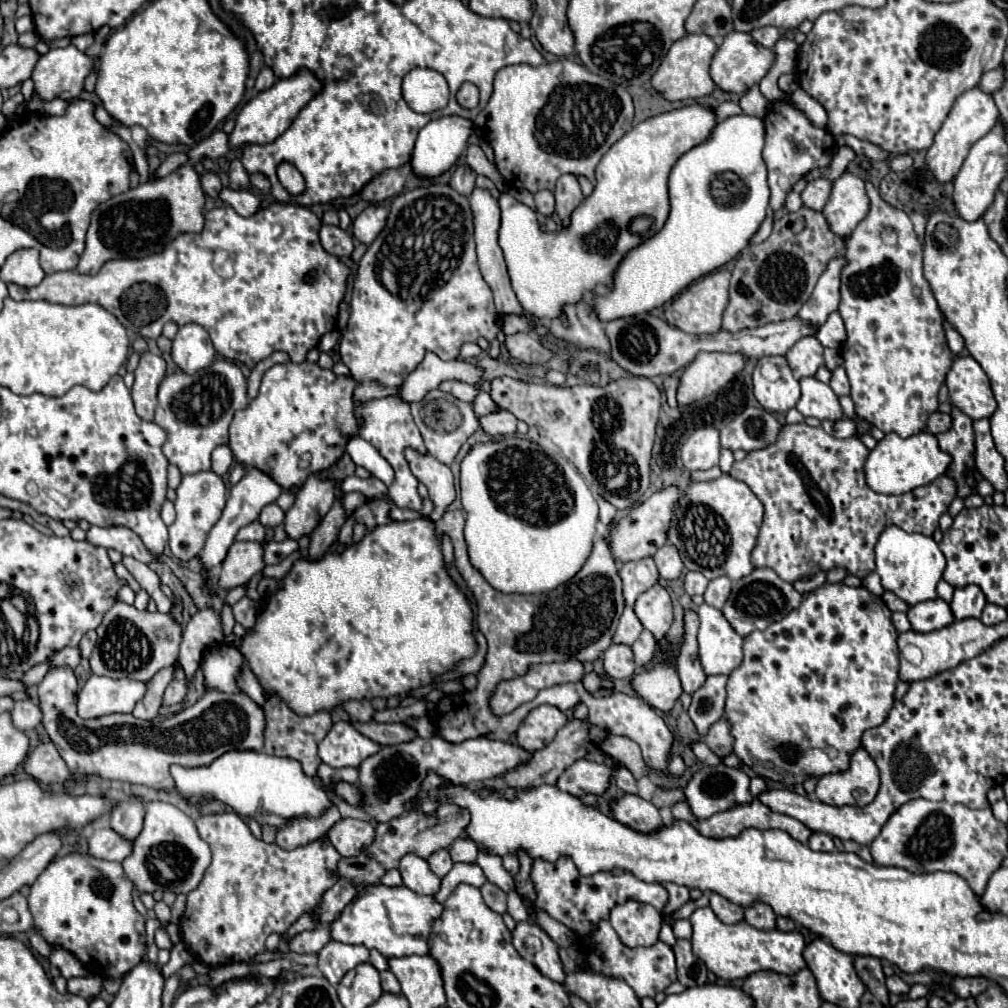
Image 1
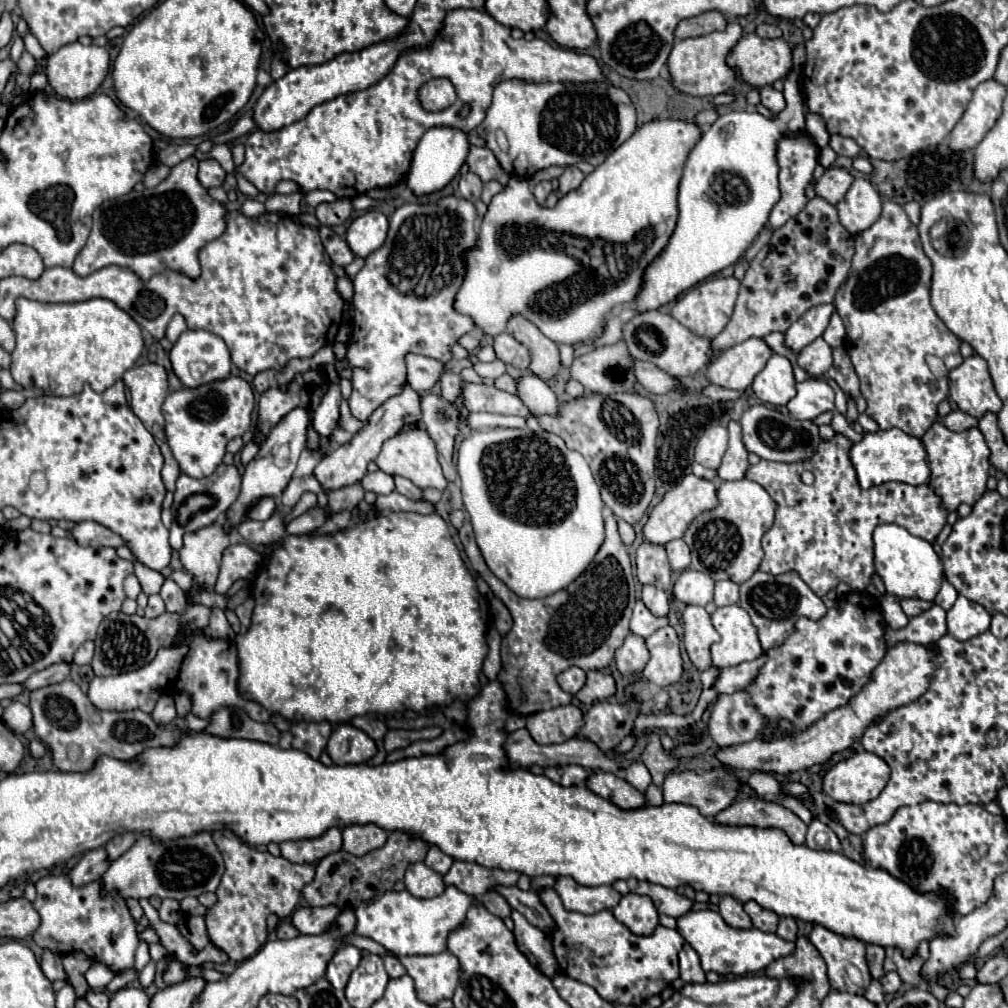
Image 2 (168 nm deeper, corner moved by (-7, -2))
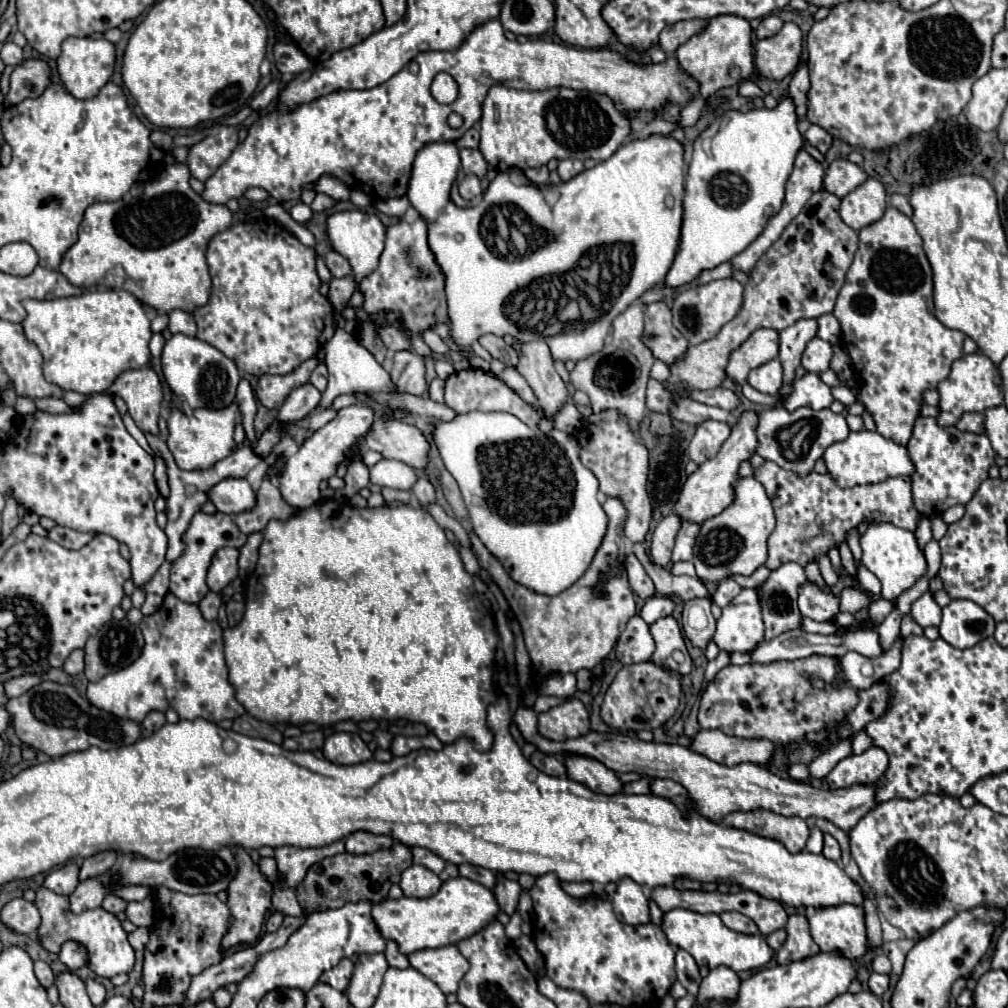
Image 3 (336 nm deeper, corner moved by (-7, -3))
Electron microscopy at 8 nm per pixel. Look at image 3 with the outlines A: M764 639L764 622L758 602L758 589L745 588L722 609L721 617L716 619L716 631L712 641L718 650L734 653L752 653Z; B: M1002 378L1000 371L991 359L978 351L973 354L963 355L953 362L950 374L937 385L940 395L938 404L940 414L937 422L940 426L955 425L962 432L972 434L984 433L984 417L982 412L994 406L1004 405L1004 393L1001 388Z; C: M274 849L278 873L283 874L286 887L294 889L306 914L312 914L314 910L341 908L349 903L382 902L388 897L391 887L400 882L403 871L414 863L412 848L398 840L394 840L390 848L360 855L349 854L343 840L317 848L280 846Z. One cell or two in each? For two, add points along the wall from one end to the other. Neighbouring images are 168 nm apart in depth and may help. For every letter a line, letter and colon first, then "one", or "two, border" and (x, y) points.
A: one
B: two, border (981, 413), (974, 411), (965, 412), (953, 424)
C: two, border (345, 851), (321, 859), (306, 872), (300, 882), (293, 888)

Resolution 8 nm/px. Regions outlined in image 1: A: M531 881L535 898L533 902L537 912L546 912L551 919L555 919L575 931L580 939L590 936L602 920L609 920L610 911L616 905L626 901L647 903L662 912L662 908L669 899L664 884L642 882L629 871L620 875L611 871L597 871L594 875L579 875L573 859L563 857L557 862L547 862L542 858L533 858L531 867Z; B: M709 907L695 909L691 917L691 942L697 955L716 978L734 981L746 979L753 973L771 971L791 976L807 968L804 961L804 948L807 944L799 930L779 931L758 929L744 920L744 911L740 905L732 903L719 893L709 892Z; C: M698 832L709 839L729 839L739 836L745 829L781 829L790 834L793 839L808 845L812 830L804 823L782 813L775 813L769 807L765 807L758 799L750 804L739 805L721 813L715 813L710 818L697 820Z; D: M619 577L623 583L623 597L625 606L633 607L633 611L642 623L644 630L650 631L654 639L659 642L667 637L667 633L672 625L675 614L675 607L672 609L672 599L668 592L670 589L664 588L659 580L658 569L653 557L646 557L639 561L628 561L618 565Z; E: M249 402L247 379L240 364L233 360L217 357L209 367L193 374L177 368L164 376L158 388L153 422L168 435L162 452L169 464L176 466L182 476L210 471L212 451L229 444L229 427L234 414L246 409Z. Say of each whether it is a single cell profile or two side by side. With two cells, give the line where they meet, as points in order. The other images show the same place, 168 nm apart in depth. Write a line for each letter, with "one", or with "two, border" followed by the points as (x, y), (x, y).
A: one
B: two, border (709, 906), (726, 923), (743, 920)
C: one
D: two, border (658, 583), (656, 582), (645, 590), (634, 601), (633, 606)
E: one

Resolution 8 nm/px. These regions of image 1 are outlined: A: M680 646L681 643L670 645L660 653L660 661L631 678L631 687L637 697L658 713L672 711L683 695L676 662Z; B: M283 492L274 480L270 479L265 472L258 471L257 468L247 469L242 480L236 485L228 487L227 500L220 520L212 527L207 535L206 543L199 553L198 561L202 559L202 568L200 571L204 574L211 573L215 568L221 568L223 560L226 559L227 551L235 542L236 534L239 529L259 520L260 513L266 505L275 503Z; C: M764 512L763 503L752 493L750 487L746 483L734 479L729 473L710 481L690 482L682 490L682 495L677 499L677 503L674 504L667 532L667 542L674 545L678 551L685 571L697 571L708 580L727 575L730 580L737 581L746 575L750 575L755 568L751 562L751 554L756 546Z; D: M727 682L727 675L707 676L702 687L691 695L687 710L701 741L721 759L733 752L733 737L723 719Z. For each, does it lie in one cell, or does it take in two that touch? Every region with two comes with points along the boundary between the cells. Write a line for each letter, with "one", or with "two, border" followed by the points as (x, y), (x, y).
A: one
B: one
C: one
D: two, border (722, 718), (711, 727), (701, 738)

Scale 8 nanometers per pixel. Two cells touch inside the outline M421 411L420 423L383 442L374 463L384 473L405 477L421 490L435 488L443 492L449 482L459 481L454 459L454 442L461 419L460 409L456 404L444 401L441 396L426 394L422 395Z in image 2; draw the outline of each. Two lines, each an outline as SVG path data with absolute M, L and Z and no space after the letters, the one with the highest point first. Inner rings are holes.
M434 394L422 395L420 424L431 436L438 451L438 461L447 482L459 481L454 459L454 442L458 435L460 409Z
M420 423L413 428L408 427L404 432L399 432L396 436L385 440L374 463L377 463L379 470L384 473L405 477L421 490L435 488L443 492L449 484L443 476L443 470L438 461L435 441Z

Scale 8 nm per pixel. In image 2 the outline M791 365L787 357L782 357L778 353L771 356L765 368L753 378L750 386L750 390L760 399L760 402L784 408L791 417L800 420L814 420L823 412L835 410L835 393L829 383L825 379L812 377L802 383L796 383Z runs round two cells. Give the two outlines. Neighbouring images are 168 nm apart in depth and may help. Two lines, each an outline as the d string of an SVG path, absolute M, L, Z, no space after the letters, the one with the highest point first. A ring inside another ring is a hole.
M774 353L765 368L753 378L750 390L762 404L784 408L796 395L796 380L791 365L787 357Z
M811 377L796 383L796 395L784 409L794 419L814 420L823 412L835 410L833 391L825 379Z

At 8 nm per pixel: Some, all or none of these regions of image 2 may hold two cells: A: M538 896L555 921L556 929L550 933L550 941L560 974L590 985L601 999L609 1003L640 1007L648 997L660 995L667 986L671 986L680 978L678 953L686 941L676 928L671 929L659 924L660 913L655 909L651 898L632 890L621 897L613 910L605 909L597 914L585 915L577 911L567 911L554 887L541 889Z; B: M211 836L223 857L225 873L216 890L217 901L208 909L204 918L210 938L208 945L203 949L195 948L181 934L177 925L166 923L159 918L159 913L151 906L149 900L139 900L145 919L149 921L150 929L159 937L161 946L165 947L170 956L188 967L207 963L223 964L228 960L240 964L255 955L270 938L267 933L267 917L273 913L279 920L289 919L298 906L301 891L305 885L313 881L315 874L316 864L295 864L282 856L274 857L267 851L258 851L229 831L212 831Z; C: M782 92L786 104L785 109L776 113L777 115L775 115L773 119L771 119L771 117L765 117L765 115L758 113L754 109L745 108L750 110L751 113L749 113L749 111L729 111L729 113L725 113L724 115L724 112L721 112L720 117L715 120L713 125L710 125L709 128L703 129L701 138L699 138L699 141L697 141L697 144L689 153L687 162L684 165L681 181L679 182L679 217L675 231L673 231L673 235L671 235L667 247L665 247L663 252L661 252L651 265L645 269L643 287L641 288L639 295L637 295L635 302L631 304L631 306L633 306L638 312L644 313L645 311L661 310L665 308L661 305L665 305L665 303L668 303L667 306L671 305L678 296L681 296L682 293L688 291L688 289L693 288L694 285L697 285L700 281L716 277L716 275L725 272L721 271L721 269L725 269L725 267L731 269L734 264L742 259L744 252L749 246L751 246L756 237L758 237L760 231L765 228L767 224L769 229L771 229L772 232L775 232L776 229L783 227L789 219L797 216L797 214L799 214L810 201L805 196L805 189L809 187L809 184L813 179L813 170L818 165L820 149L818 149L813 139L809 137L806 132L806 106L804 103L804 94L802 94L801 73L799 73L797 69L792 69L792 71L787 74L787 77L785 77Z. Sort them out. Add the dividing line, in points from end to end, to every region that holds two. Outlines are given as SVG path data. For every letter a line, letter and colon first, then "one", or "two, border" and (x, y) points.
A: two, border (612, 910), (612, 914), (636, 934), (649, 934), (659, 924)
B: two, border (210, 942), (220, 948), (229, 959)
C: two, border (805, 132), (785, 136), (777, 145), (779, 198), (770, 209), (768, 223)

